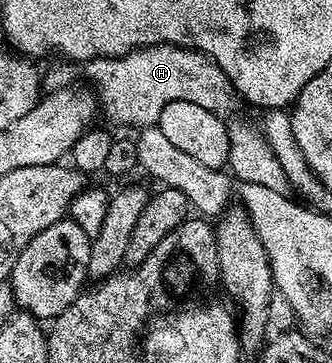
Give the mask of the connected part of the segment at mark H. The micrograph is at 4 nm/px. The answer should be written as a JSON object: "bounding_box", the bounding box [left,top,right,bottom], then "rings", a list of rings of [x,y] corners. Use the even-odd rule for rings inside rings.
{"bounding_box":[87,46,235,127],"rings":[[[142,46],[120,57],[94,60],[88,63],[87,70],[97,81],[103,114],[105,110],[106,116],[121,126],[156,127],[163,108],[176,102],[199,104],[207,112],[224,115],[235,99],[229,77],[207,55],[183,46]]]}

